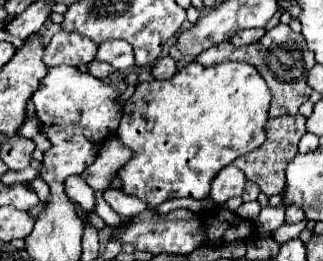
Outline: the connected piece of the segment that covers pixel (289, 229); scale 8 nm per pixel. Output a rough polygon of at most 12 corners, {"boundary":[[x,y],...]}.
{"boundary":[[307,219],[298,224],[284,224],[272,236],[278,244],[298,238]]}

